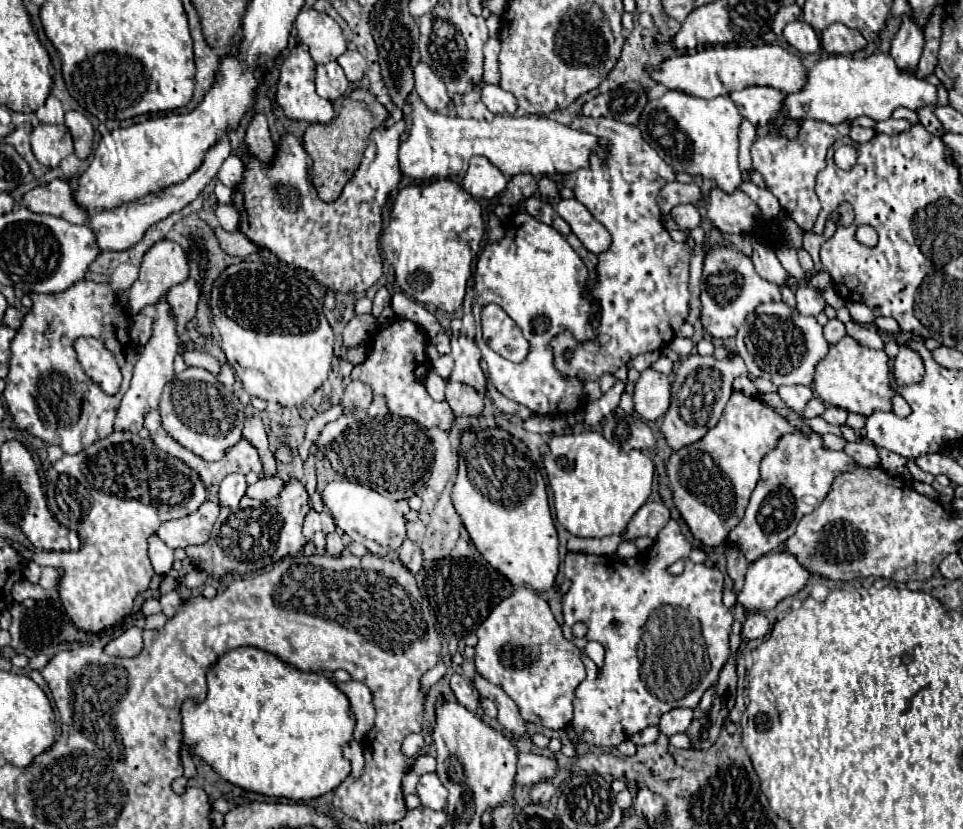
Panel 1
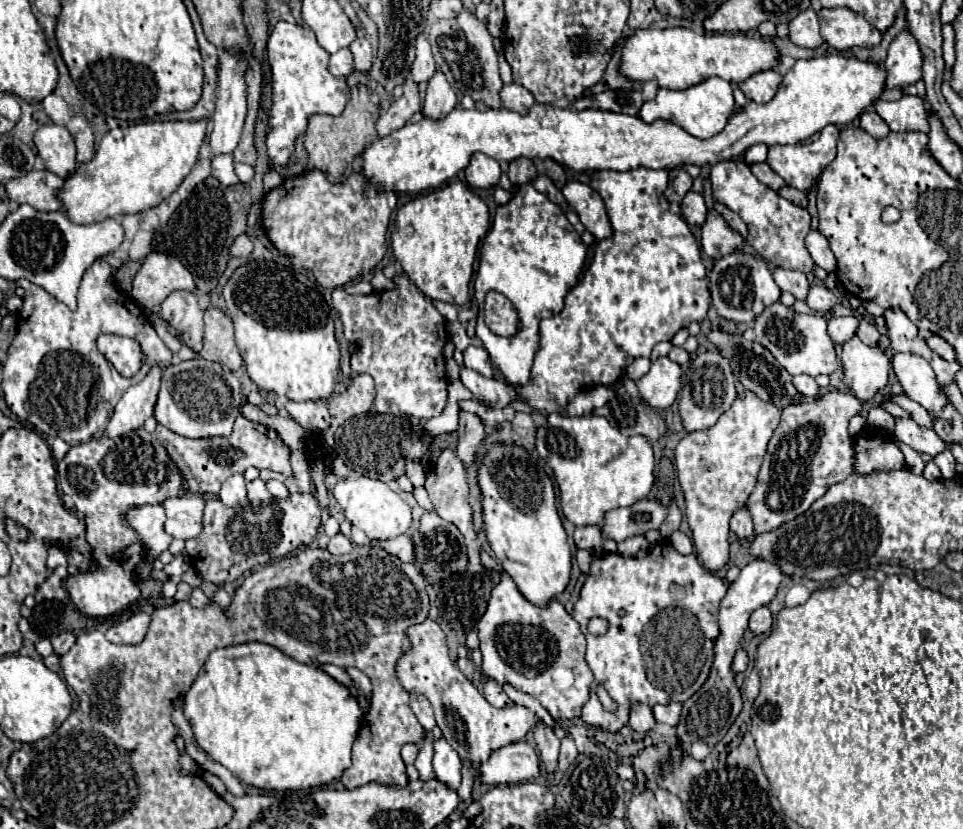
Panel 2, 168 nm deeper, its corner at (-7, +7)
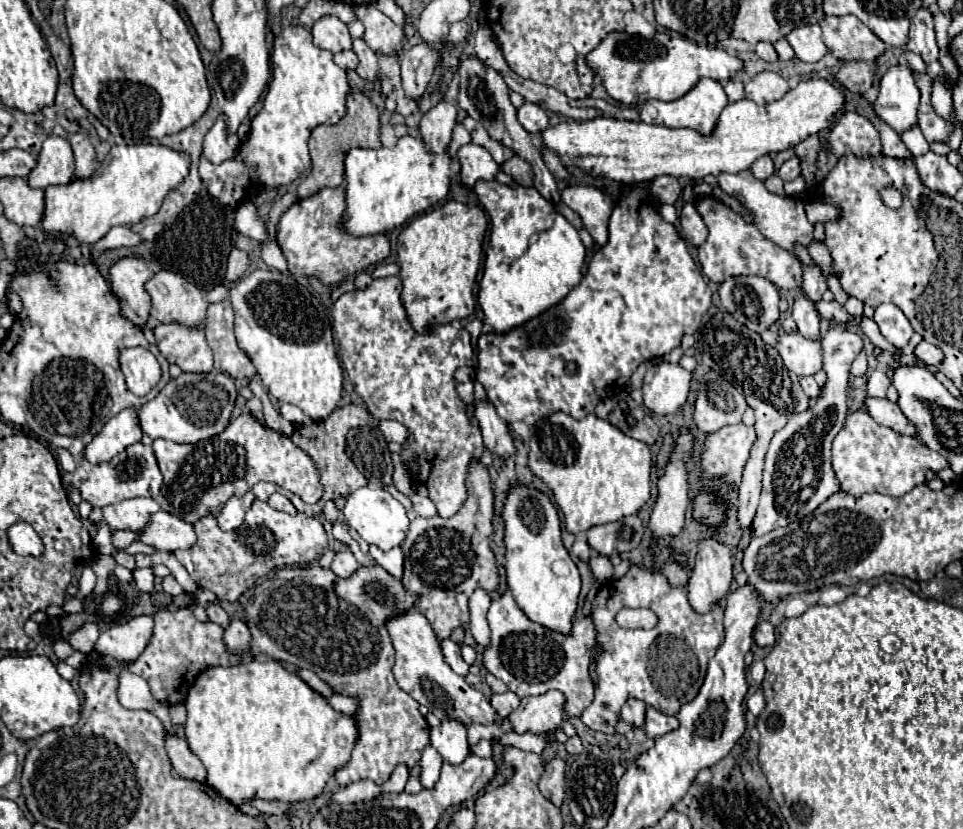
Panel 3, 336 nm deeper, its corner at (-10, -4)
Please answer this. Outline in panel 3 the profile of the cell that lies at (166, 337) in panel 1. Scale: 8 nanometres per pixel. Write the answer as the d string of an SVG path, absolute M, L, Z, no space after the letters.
M125 409L109 419L103 429L93 437L93 441L85 447L83 457L93 463L107 463L125 447L141 441L143 433L139 431L139 421L135 419L135 409Z

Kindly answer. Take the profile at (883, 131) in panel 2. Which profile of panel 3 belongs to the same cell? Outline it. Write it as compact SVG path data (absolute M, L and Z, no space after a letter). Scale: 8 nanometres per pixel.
M877 119L875 127L879 129L881 133L881 143L883 143L883 155L887 157L895 157L895 159L911 159L911 151L905 147L905 143L901 141L901 137L891 129L887 127L881 119Z

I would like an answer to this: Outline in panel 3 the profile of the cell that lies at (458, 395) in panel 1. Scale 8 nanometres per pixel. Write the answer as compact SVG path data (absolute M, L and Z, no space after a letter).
M471 463L467 477L467 499L451 519L425 519L421 527L409 527L401 545L405 555L403 587L417 599L417 611L421 611L431 623L439 639L447 639L455 627L465 629L465 641L477 647L469 631L467 599L475 589L485 589L491 599L499 597L499 571L495 555L489 547L489 535L493 533L493 491L487 469L481 463Z

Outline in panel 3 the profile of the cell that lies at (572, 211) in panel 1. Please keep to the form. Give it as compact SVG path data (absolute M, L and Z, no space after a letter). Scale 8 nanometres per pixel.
M569 186L561 191L561 201L581 215L595 243L607 243L607 221L613 211L613 201L607 193L593 186Z

